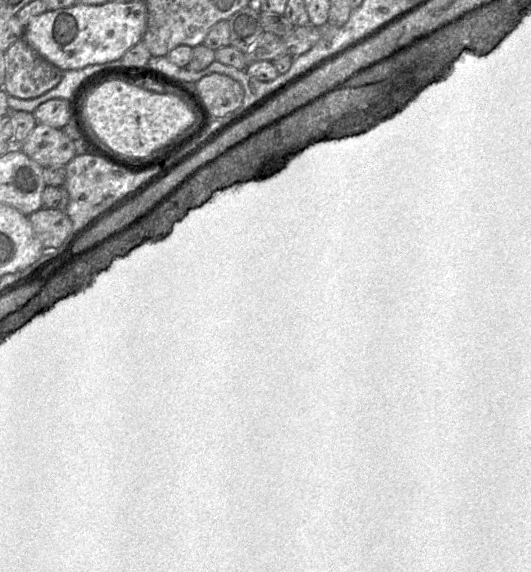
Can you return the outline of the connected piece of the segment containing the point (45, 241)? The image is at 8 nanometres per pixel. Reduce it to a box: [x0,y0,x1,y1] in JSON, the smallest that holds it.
[28,207,71,248]

